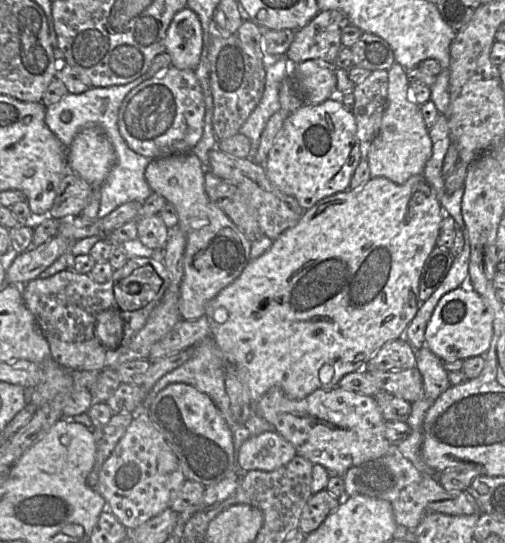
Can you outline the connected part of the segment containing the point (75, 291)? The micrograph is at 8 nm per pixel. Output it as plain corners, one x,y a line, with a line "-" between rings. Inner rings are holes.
132,257
123,267
113,270
111,278
105,283
95,282
88,274
73,270
61,271
49,278
36,278
22,288
24,301
37,320
43,334
49,342
52,358
69,370
101,371
110,368
123,352
132,338
145,326
152,310
163,297
169,285
168,271
162,260
146,257
-
151,266
162,280
154,299
145,307
135,311
121,310
114,297
114,286
129,276
135,269
-
104,310
117,310
123,320
123,337
117,349
107,349
95,337
97,316

